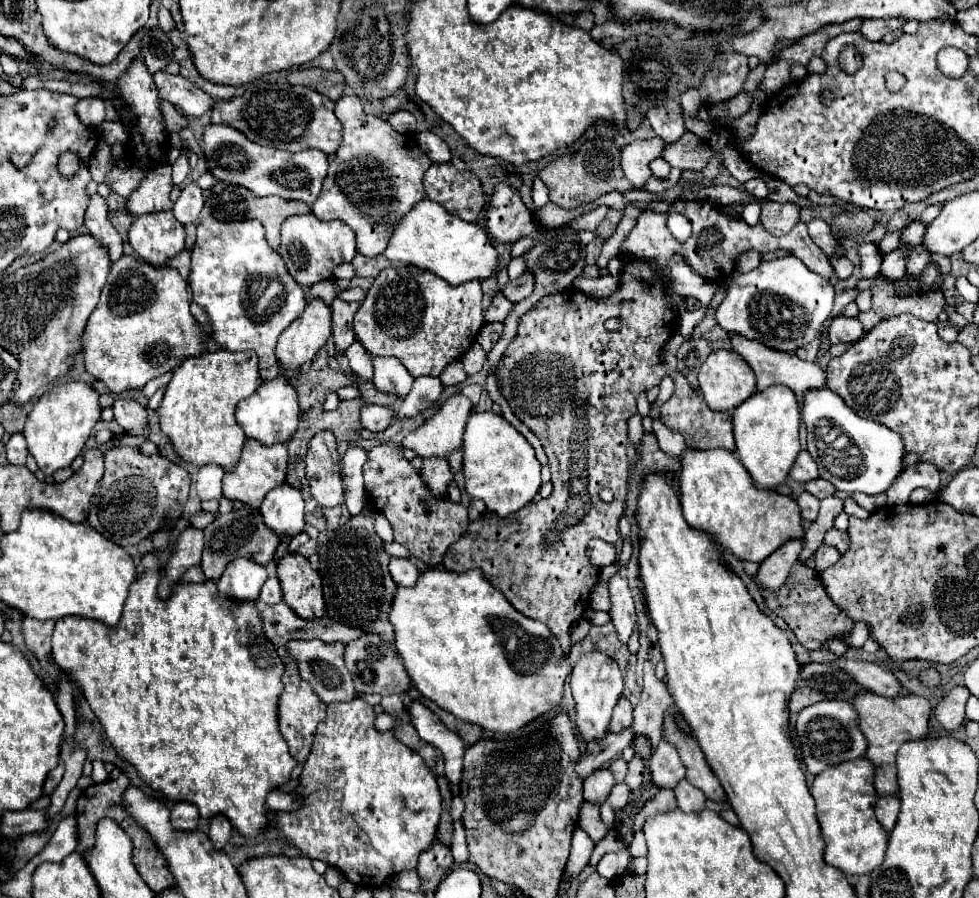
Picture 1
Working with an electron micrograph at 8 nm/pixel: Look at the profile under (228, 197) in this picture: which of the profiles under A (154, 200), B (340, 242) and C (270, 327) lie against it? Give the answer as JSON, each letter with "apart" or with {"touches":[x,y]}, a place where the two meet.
{"A":"apart","B":{"touches":[284,220]},"C":{"touches":[243,220]}}

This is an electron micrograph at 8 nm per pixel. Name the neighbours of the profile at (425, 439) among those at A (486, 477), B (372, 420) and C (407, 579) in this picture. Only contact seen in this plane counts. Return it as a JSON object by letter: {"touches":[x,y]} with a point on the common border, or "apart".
{"A":{"touches":[464,428]},"B":"apart","C":"apart"}

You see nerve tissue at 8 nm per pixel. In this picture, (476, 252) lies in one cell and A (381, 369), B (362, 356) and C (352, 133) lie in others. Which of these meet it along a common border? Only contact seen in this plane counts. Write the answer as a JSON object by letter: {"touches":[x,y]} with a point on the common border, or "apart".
{"A":"apart","B":"apart","C":{"touches":[398,221]}}

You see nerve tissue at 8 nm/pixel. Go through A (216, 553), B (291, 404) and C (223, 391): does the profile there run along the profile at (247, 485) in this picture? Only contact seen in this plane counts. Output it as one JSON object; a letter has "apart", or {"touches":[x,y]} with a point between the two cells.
{"A":{"touches":[250,505]},"B":{"touches":[263,442]},"C":{"touches":[239,456]}}

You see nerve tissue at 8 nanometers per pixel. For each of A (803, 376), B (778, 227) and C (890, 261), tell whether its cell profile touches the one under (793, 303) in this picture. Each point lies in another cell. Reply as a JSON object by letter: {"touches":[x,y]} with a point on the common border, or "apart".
{"A":{"touches":[762,343]},"B":"apart","C":"apart"}

